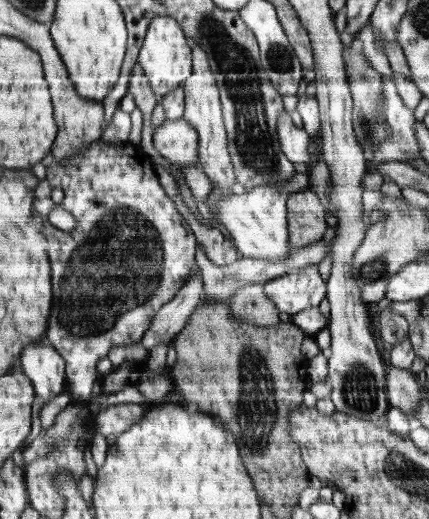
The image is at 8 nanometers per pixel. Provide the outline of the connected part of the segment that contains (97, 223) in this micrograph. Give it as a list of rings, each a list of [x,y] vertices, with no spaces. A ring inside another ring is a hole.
[[[98,139],[92,142],[84,153],[74,156],[68,165],[58,165],[58,163],[52,162],[52,165],[47,168],[46,179],[40,181],[40,191],[36,191],[36,195],[40,195],[40,203],[37,203],[36,209],[32,209],[32,211],[36,211],[36,215],[40,215],[40,219],[44,219],[44,223],[49,223],[48,215],[52,208],[65,209],[76,221],[76,228],[72,232],[62,232],[56,227],[44,229],[44,235],[48,235],[48,255],[52,255],[52,287],[54,287],[54,293],[58,295],[58,311],[52,311],[52,315],[50,315],[52,325],[48,327],[46,337],[66,360],[66,389],[71,393],[72,399],[87,401],[94,395],[97,378],[101,377],[100,373],[96,371],[96,363],[106,357],[113,347],[139,342],[144,332],[150,327],[151,319],[156,315],[156,312],[162,305],[170,302],[176,295],[176,291],[185,285],[182,277],[188,277],[190,269],[193,269],[196,264],[194,253],[196,253],[197,239],[187,221],[178,213],[175,203],[164,193],[150,155],[140,153],[136,149],[136,145],[112,145]],[[54,189],[62,189],[64,192],[64,199],[59,204],[52,202],[51,195]]]

